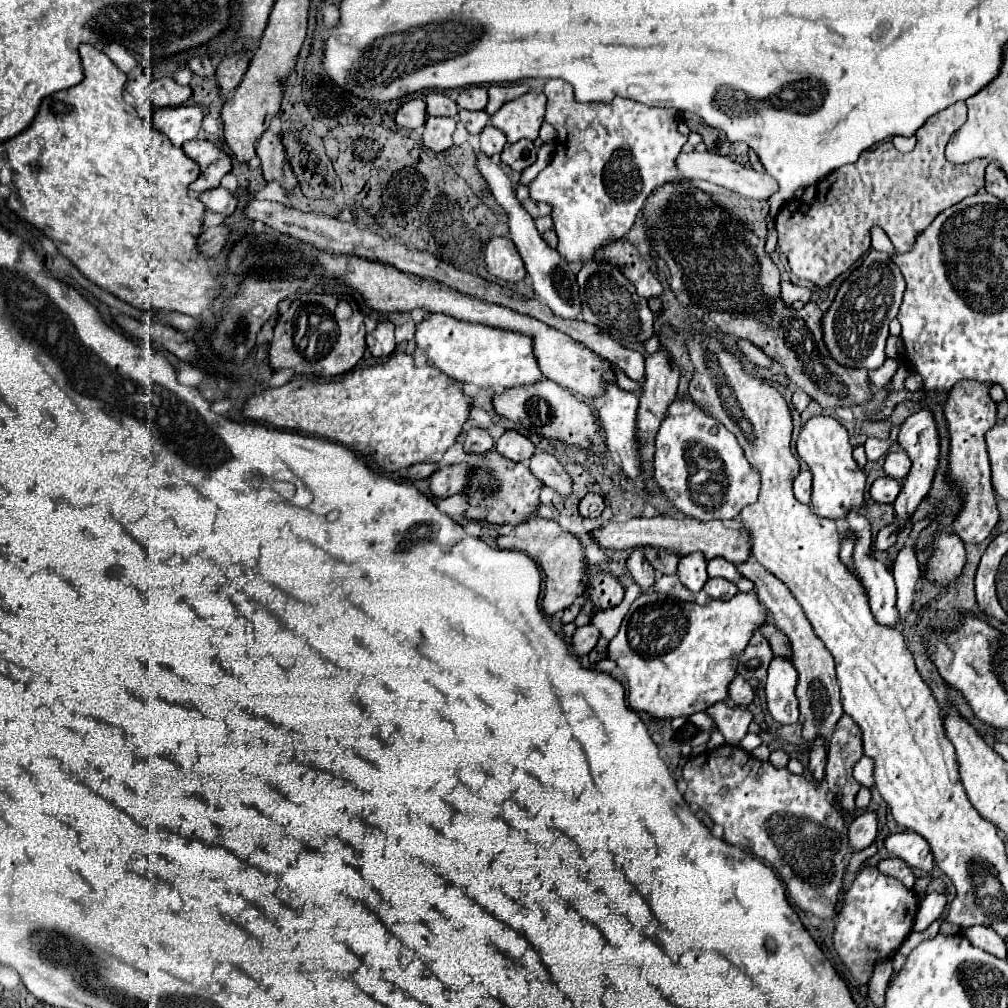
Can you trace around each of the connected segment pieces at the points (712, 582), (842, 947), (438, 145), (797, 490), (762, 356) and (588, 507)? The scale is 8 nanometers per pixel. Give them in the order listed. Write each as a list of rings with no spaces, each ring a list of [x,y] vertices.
[[[709,578],[709,580],[705,582],[703,590],[705,590],[711,598],[717,598],[717,600],[731,600],[731,598],[737,594],[735,584],[731,584],[729,580],[723,580],[723,578]]]
[[[863,866],[859,870],[851,886],[843,892],[841,908],[835,918],[833,946],[843,964],[861,984],[867,986],[875,966],[897,954],[899,946],[913,930],[917,910],[919,910],[917,894],[905,888],[899,880],[879,872],[877,866]]]
[[[429,116],[425,122],[423,132],[423,144],[435,152],[443,152],[453,144],[453,132],[455,132],[457,120],[455,118],[433,118]]]
[[[805,470],[801,472],[795,482],[793,482],[793,494],[799,502],[805,502],[809,504],[809,498],[811,498],[811,472]]]
[[[737,340],[737,352],[739,352],[741,356],[745,356],[751,364],[757,364],[757,366],[763,366],[763,368],[772,371],[774,371],[775,366],[777,366],[775,360],[771,360],[761,348],[757,348],[757,346],[755,346],[753,342],[749,342],[749,340]]]
[[[589,492],[581,502],[579,502],[579,514],[583,518],[597,518],[603,512],[603,498],[599,494]]]

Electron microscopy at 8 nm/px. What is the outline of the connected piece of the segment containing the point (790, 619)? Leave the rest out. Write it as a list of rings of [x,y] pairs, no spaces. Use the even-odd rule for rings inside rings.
[[[751,558],[745,564],[739,564],[737,570],[745,578],[751,578],[751,582],[755,584],[757,596],[759,596],[759,604],[769,612],[769,616],[773,616],[775,626],[779,626],[779,630],[791,642],[791,648],[793,648],[791,662],[799,674],[797,700],[799,700],[799,712],[803,720],[803,740],[813,744],[817,738],[825,738],[825,740],[831,738],[839,718],[845,714],[839,702],[839,684],[835,678],[833,658],[829,656],[825,644],[815,636],[805,612],[801,610],[797,600],[791,596],[789,588],[779,578],[775,578],[771,572],[767,572],[767,568],[763,568],[757,560],[751,560]]]

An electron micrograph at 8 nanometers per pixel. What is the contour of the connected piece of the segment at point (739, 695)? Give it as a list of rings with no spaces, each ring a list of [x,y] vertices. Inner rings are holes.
[[[735,676],[733,682],[729,684],[729,700],[735,706],[747,706],[753,700],[753,688],[747,684],[745,678]]]

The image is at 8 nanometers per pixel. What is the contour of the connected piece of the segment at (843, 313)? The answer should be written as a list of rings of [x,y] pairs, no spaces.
[[[869,250],[851,276],[841,282],[833,304],[821,318],[823,342],[831,358],[847,368],[881,368],[881,364],[887,360],[885,340],[889,336],[889,322],[897,316],[903,292],[903,274],[893,264],[891,256]]]

